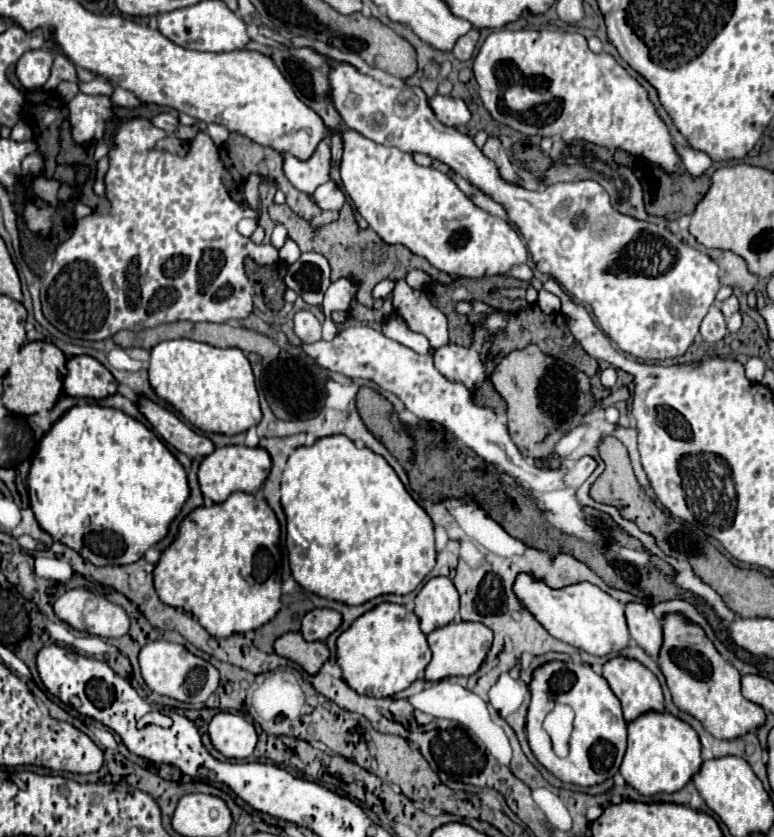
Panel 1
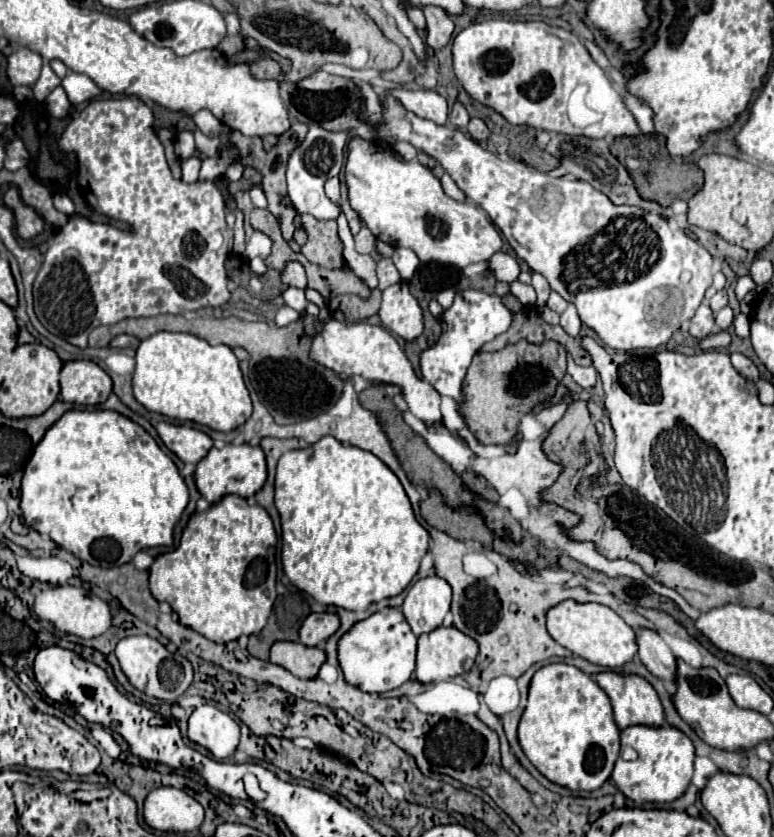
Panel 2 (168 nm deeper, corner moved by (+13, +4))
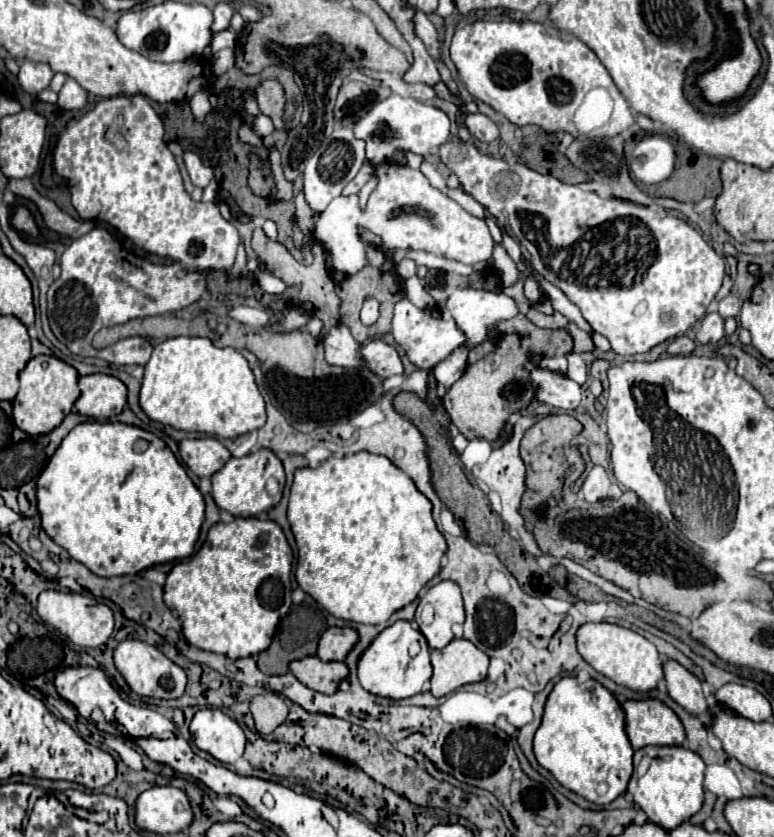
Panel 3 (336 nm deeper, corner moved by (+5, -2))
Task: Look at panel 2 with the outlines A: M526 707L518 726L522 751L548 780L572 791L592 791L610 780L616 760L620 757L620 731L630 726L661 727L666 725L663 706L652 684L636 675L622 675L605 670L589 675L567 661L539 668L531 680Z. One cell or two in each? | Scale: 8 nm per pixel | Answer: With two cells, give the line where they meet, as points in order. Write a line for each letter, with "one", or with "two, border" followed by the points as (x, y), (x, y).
A: two, border (594, 675), (593, 678), (596, 683), (609, 698), (613, 721), (620, 730)

